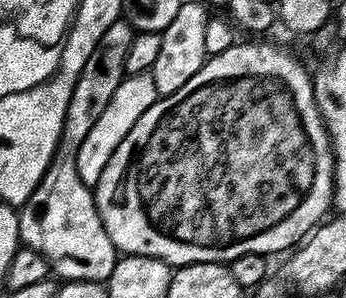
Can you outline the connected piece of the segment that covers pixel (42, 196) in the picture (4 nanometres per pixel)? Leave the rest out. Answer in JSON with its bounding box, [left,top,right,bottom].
[18,18,135,281]

